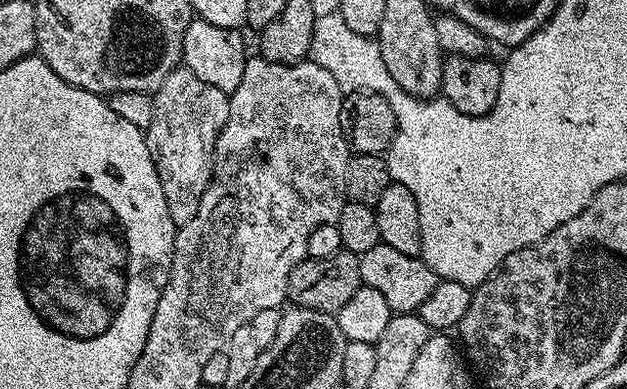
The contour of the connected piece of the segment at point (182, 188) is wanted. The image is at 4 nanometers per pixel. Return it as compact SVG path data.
M183 67L170 71L156 88L152 99L154 119L146 136L158 179L162 179L170 219L174 219L178 227L190 223L190 219L198 215L202 195L212 181L218 135L230 115L228 98L229 94L218 91L218 87L210 87L210 83L198 79L194 71Z

